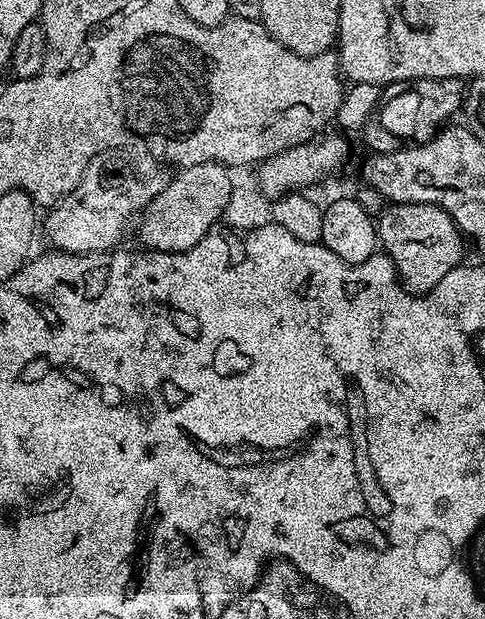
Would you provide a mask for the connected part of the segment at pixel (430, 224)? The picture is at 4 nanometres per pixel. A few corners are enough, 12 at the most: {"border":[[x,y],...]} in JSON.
{"border":[[389,204],[378,241],[400,284],[429,293],[465,260],[437,205]]}

